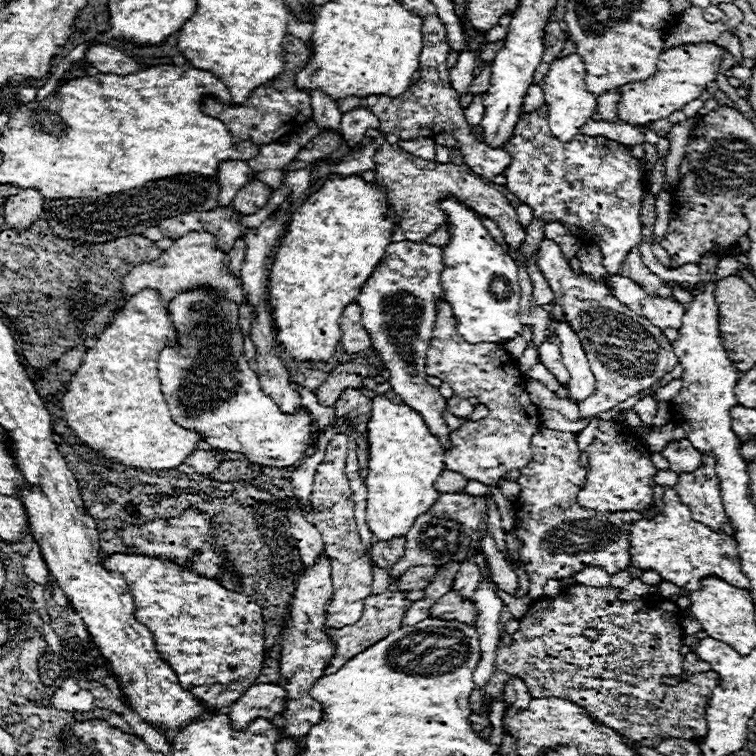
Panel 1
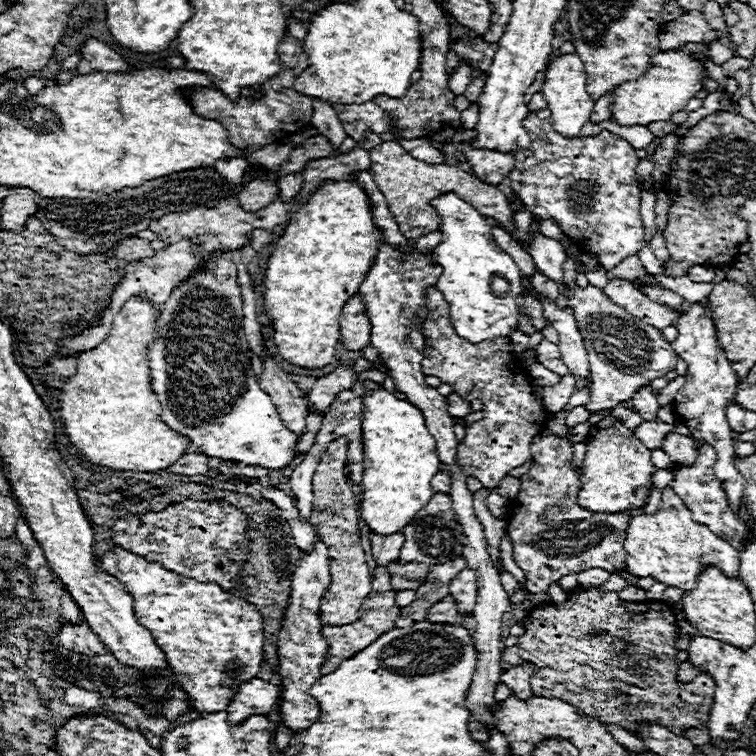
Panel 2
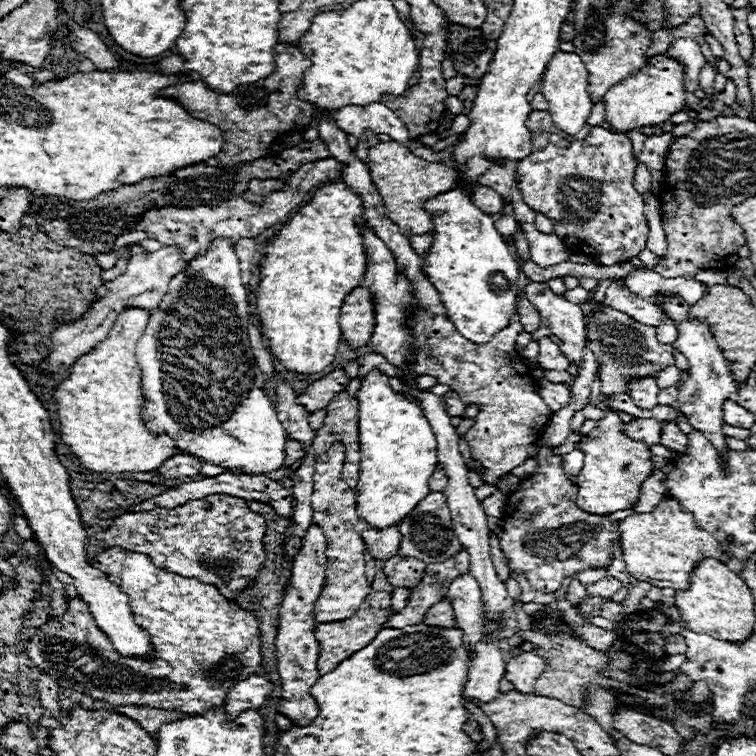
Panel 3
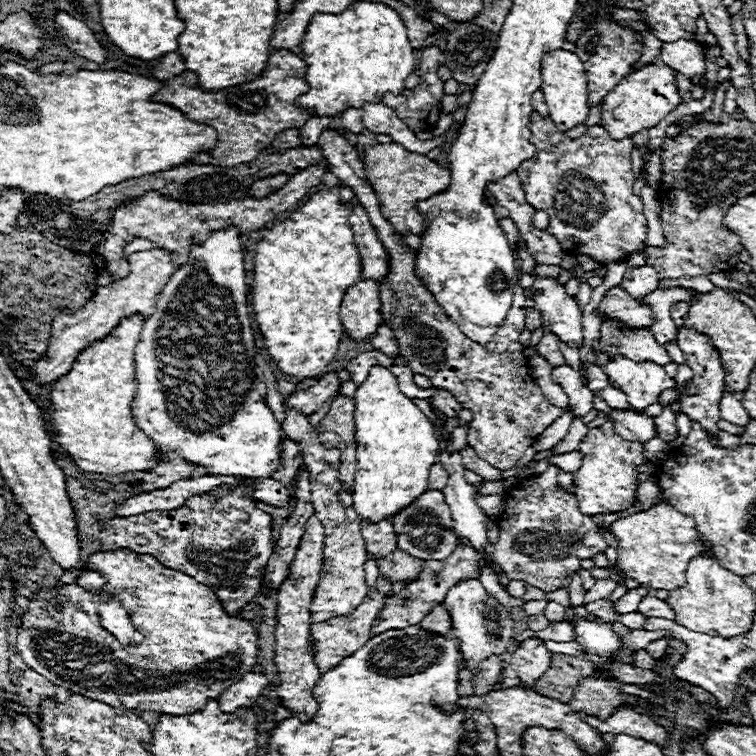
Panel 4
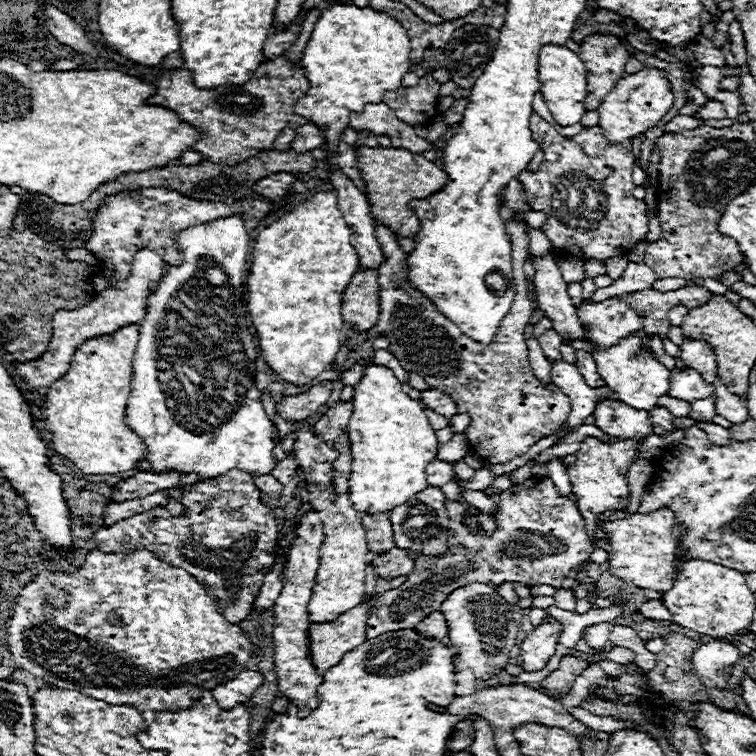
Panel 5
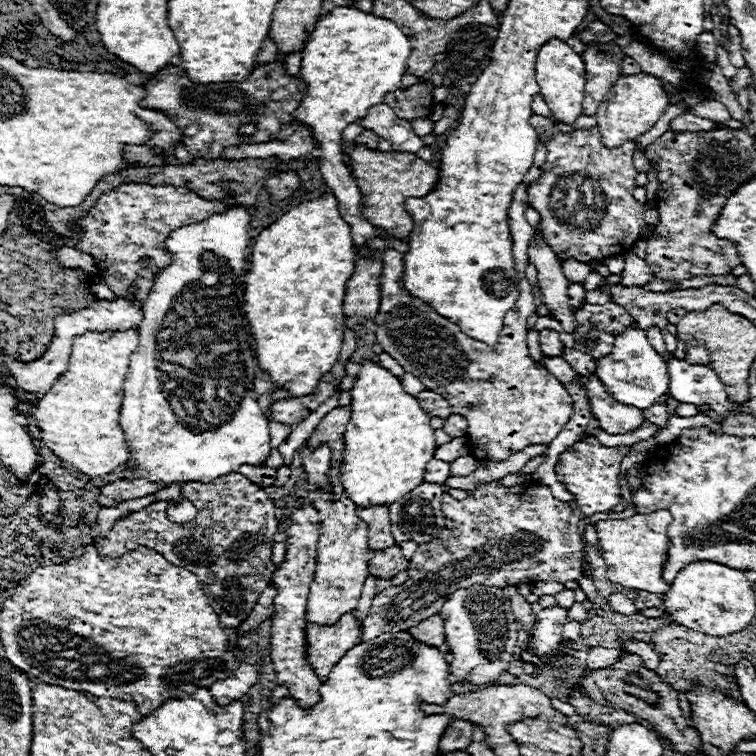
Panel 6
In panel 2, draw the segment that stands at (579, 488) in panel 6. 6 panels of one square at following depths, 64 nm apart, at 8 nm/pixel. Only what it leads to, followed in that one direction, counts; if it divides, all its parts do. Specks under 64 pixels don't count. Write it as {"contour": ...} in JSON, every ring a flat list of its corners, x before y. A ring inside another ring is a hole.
{"contour":[[608,416,600,420,588,436,584,466,580,468,582,490,578,492,578,504,590,512,606,514,640,508,650,494,650,478,654,472,656,468,650,462,650,450,614,416]]}

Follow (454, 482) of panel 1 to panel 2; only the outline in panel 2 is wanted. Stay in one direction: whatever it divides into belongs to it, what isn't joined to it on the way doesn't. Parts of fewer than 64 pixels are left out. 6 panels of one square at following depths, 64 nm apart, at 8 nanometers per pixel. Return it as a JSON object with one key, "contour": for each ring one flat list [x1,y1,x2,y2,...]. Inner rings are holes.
{"contour":[[442,470,434,476,434,480,430,482,430,486,434,488,434,492,446,492,450,488,450,476]]}

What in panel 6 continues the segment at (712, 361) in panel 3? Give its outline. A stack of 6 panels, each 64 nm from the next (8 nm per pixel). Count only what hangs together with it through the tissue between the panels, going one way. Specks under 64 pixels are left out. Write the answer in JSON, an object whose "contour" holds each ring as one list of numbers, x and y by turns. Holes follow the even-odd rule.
{"contour":[[688,348,688,350,686,350,686,360,694,360,696,364,698,364,698,362,700,362,700,364,710,364,706,348]]}

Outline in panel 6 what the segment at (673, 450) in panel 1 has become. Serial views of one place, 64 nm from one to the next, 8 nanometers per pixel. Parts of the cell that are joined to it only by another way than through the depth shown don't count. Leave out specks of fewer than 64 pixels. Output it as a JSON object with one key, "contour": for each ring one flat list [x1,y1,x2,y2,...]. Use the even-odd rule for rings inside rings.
{"contour":[[652,404,650,408,646,408,646,412,642,412,642,416,646,418,646,420,650,420,652,424,656,424,658,428,664,428,666,426,666,422,668,422,668,412,666,412,666,406,664,404]]}

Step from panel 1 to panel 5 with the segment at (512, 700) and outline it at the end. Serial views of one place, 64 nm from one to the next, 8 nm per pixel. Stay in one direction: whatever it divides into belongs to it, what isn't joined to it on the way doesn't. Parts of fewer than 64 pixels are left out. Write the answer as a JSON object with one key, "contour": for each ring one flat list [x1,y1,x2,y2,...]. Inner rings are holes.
{"contour":[[546,614,542,624,536,626,528,634,528,638,522,642,522,646,520,646,522,652,516,656,516,664,524,666,526,672,534,672,534,670,544,668,544,664,556,652,556,644,558,644,560,634,562,634,562,624,556,618]]}

